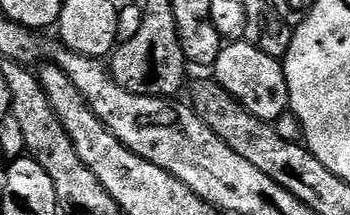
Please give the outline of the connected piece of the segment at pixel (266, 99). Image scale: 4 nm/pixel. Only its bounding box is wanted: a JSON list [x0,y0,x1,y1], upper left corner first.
[213,41,291,124]

